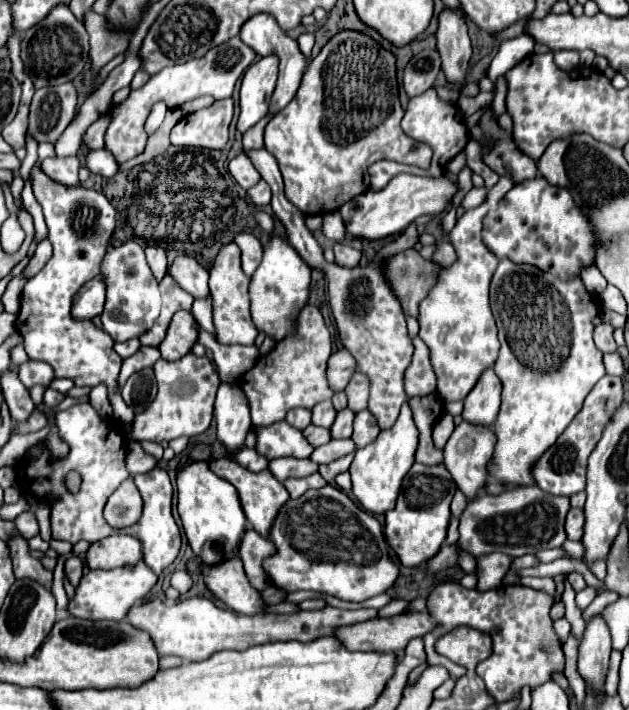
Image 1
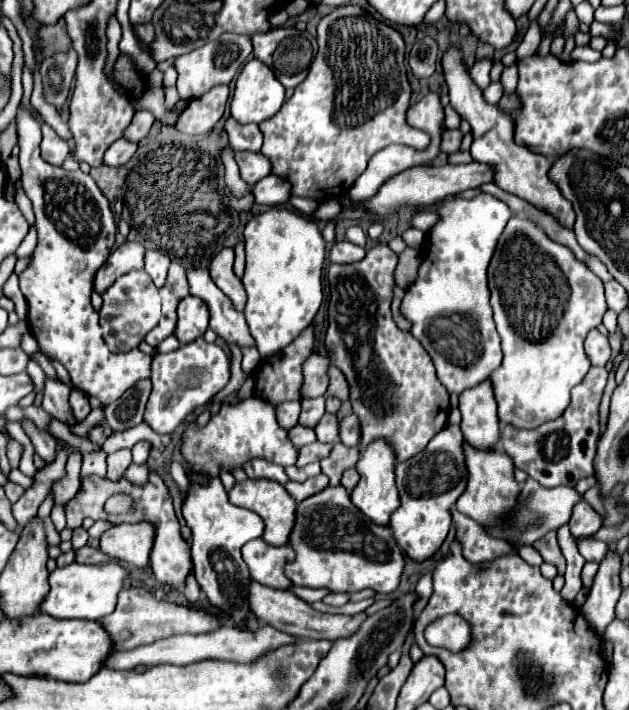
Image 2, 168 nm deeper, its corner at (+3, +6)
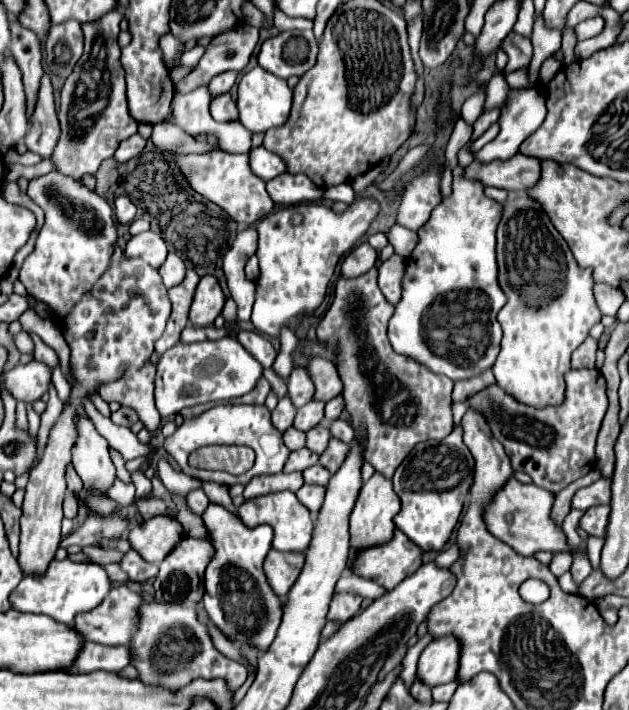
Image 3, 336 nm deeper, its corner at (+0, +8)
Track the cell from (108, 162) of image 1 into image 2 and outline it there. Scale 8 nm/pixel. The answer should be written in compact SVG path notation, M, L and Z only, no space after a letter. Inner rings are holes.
M119 138L117 142L113 142L113 146L105 152L105 164L107 166L123 166L125 162L129 162L129 158L137 152L137 144L135 142L127 142L125 138Z

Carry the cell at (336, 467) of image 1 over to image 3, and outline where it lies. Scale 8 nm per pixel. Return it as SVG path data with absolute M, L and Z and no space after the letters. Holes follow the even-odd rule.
M332 438L330 444L328 444L328 448L324 450L324 454L320 456L320 464L322 464L324 468L328 468L330 474L336 474L338 468L342 466L342 462L346 460L348 452L350 452L350 448L348 448L346 444L342 444L340 440L334 440L334 438Z

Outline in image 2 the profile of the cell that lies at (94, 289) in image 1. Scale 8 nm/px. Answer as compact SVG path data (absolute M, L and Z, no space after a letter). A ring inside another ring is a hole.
M125 242L121 244L107 260L107 266L103 266L95 276L95 290L103 294L119 276L131 272L131 270L143 270L143 254L145 246L141 242Z

